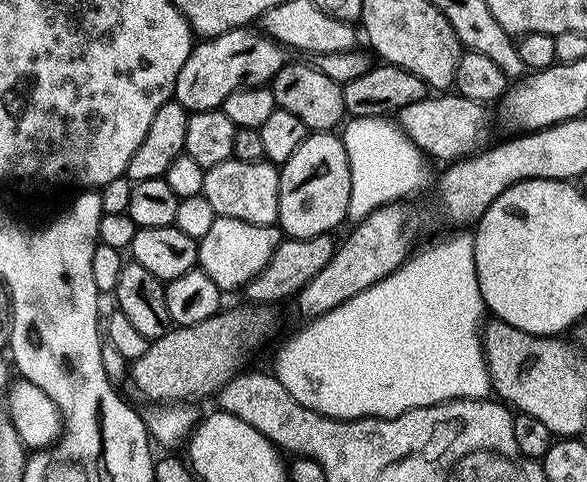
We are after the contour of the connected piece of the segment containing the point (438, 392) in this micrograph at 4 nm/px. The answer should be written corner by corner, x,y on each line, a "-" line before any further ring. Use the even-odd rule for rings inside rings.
458,230
455,236
446,236
427,248
419,247
407,256
399,268
388,278
376,282
368,290
356,294
348,302
336,306
323,316
315,316
309,321
307,328
302,328
278,352
278,369
276,375
280,383
286,387
288,394
296,398
304,406
316,410
322,416
333,416
336,420
360,420
363,418
389,418
399,416
413,408
427,408
433,404
443,404
446,400
480,400
491,395
490,371
486,369
486,353
484,340
480,335
484,320
481,320
484,305
480,294
480,282
476,274
476,258
474,257
474,238
469,231

